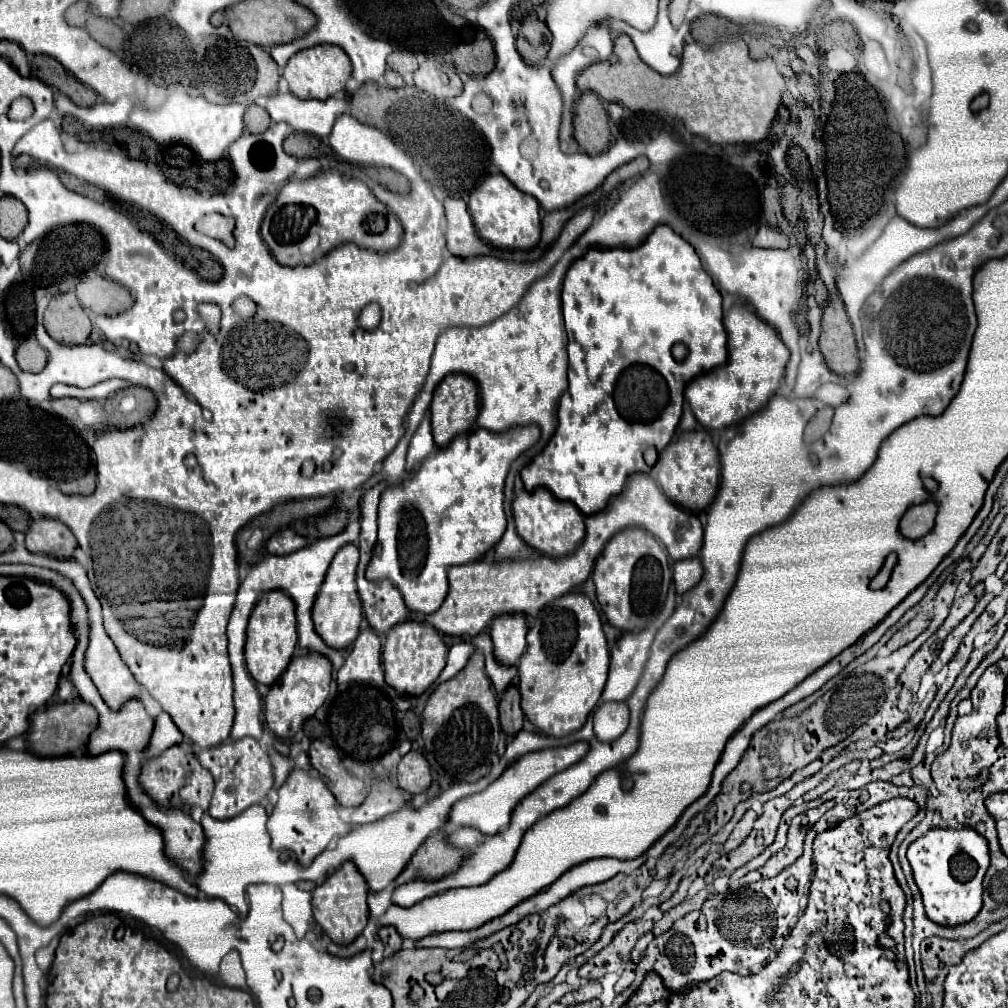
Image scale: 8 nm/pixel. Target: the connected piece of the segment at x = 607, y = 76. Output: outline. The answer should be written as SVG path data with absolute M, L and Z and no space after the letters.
M621 34L615 40L613 58L583 70L577 78L577 86L581 92L591 90L607 102L623 104L631 112L651 112L651 108L669 110L671 118L679 118L691 134L723 146L757 144L767 138L781 106L785 78L779 74L777 64L771 58L753 60L743 40L721 42L713 48L701 48L697 42L685 44L679 72L673 76L661 76L639 58L631 38Z

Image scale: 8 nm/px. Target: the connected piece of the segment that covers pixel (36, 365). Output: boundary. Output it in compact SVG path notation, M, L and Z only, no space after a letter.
M27 338L17 344L15 358L19 368L25 372L39 372L47 364L47 352L33 338Z

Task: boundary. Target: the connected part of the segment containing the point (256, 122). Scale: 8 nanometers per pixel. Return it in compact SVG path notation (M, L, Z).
M251 104L251 106L247 108L243 120L245 120L247 130L253 132L253 134L261 134L261 132L267 130L267 126L271 124L271 118L269 118L267 110L265 110L263 106L259 106L259 104Z

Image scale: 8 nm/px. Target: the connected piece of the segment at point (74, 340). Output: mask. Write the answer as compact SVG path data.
M73 292L57 294L45 310L45 330L59 344L87 344L91 320Z

